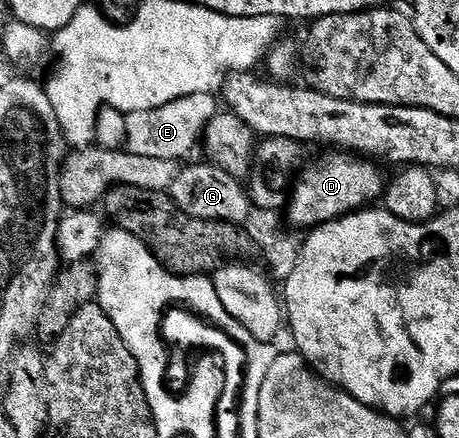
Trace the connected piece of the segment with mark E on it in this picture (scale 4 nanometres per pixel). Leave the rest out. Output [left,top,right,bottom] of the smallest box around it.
[127,93,219,160]

